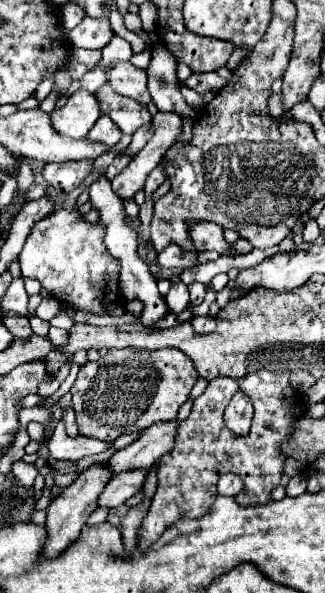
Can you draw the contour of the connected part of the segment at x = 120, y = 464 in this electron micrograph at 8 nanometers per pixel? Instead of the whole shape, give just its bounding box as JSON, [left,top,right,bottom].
[107,421,177,475]

